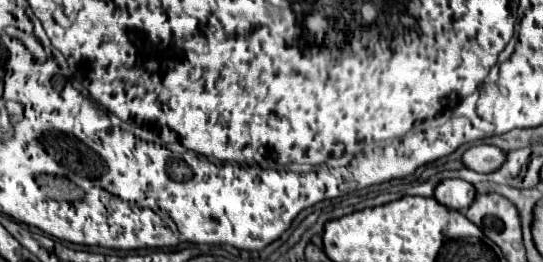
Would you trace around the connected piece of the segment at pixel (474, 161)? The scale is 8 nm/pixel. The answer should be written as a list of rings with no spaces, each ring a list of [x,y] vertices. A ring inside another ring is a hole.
[[[475,145],[469,147],[463,155],[463,163],[477,173],[497,171],[507,161],[507,153],[495,145]]]

